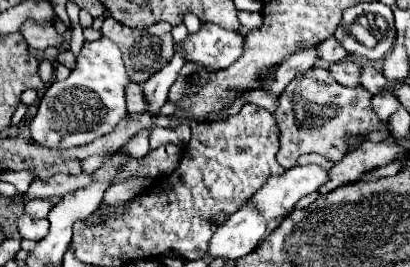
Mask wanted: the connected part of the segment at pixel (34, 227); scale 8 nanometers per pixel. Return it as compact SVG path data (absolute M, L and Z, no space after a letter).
M22 215L18 219L18 231L20 231L22 239L40 241L48 233L48 221L46 219L32 219L28 215Z

